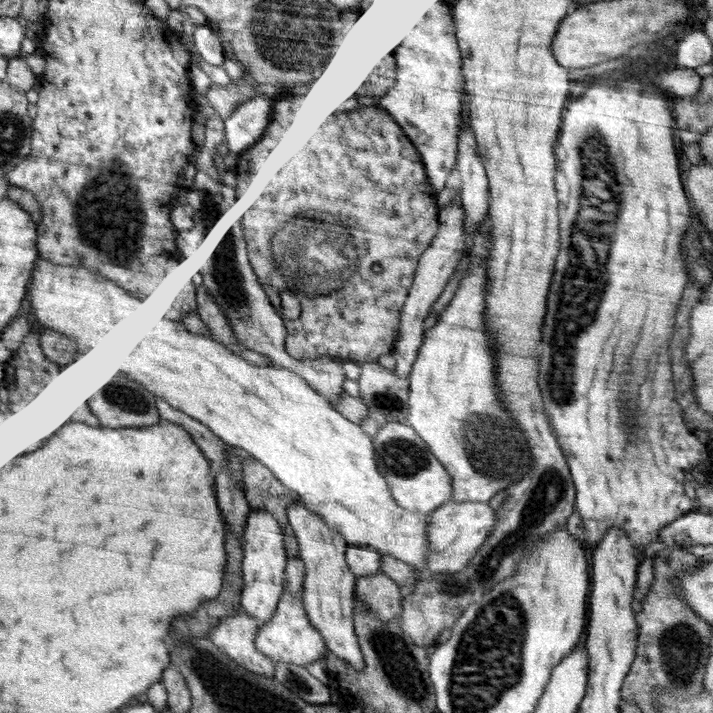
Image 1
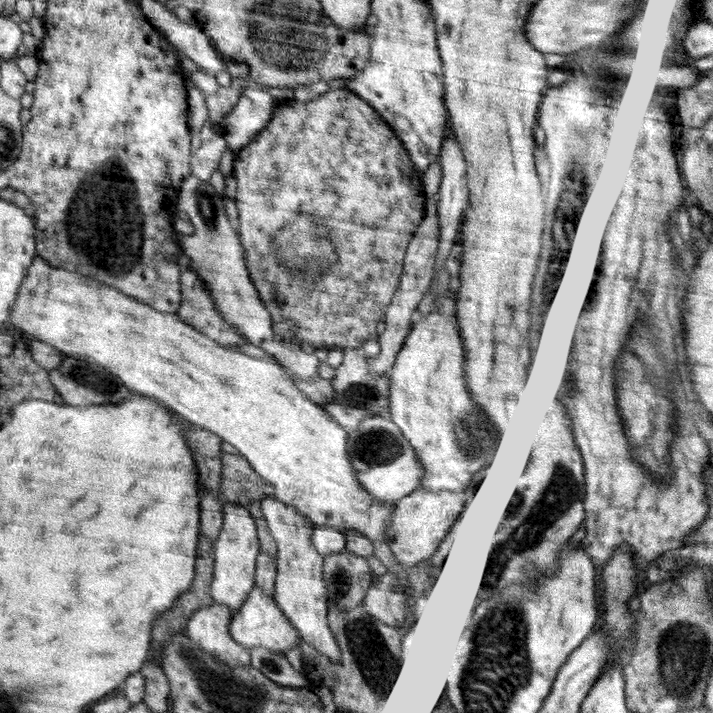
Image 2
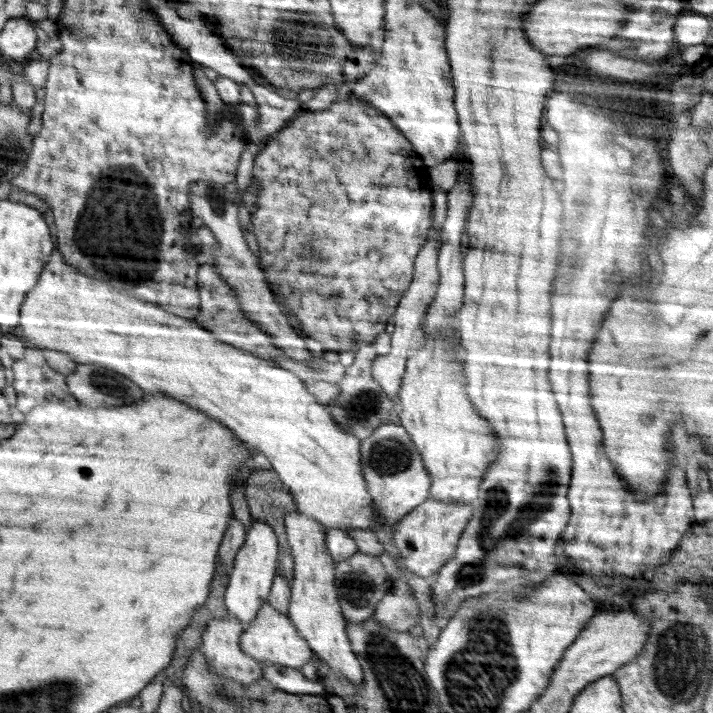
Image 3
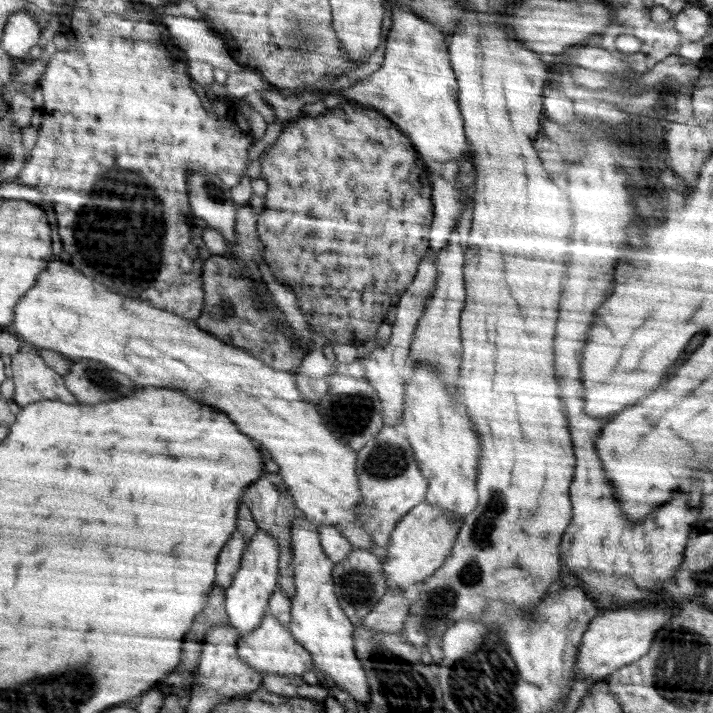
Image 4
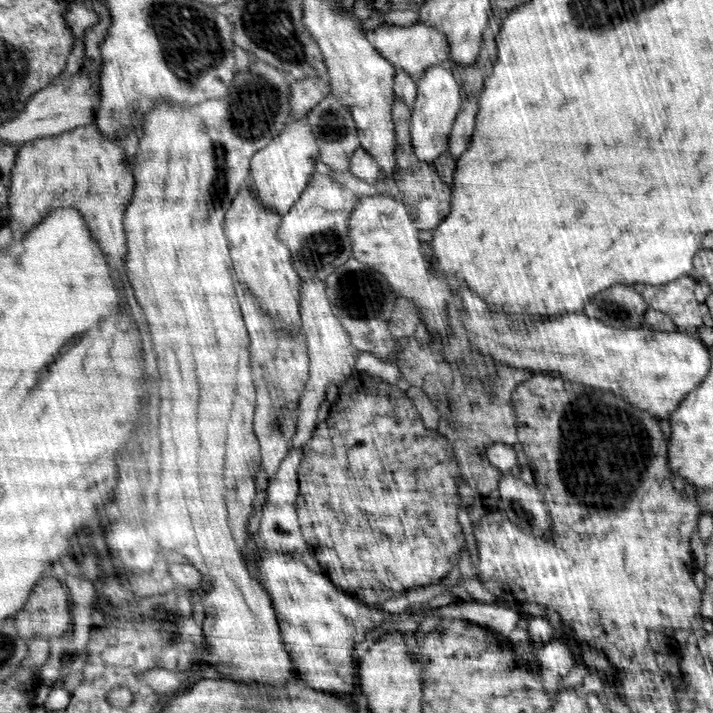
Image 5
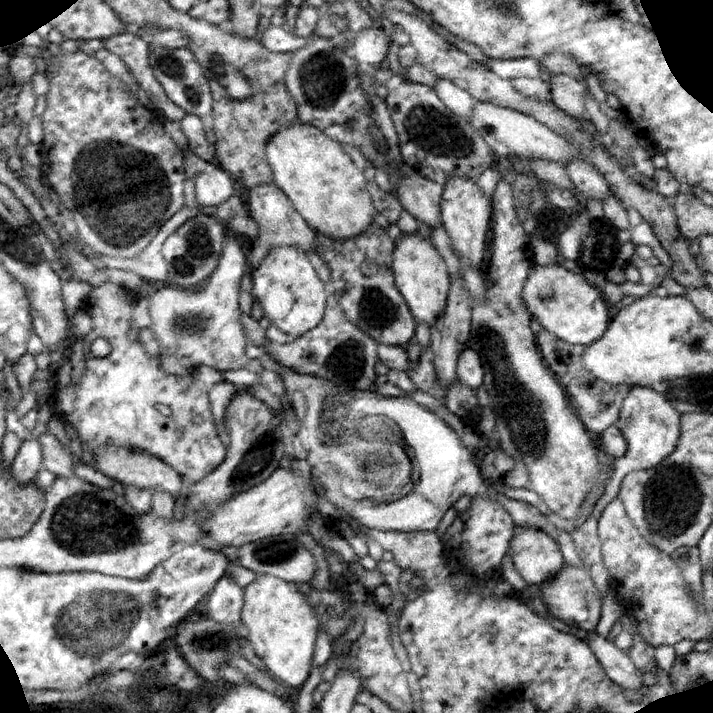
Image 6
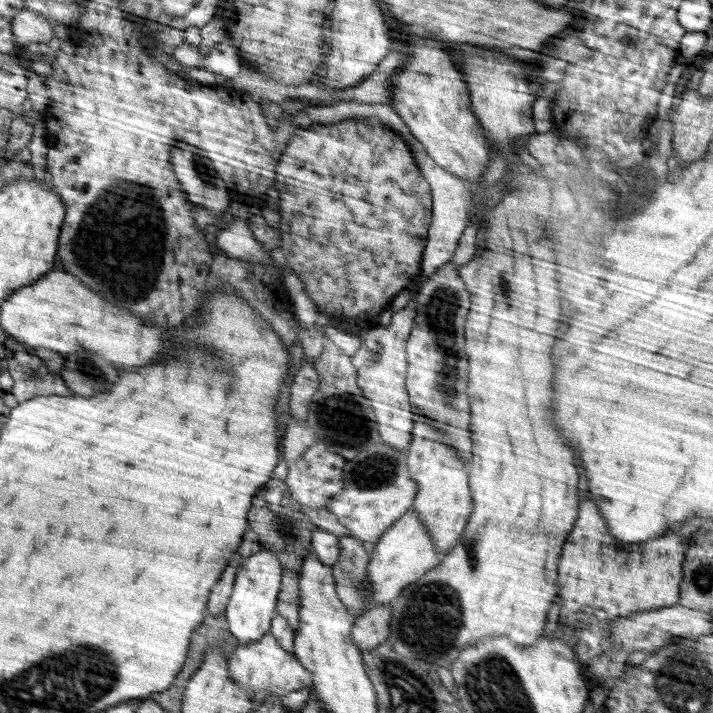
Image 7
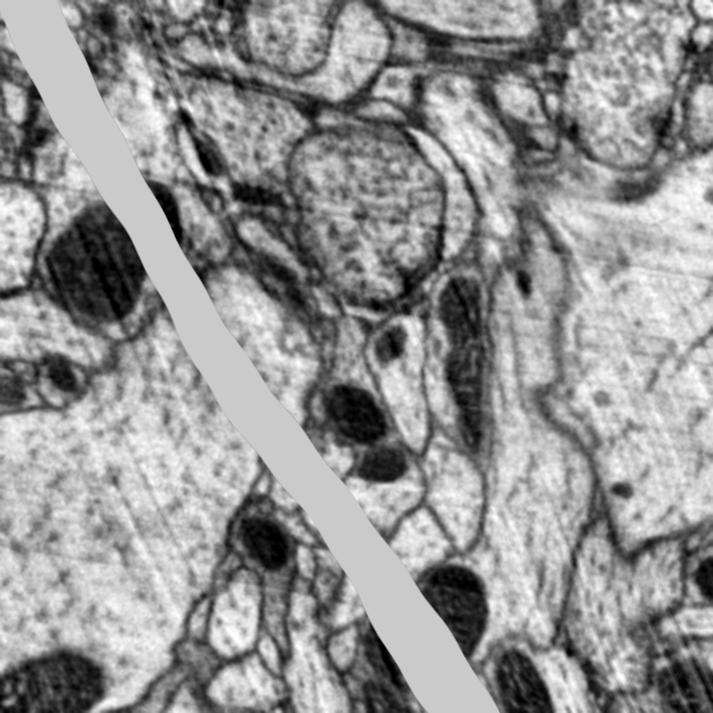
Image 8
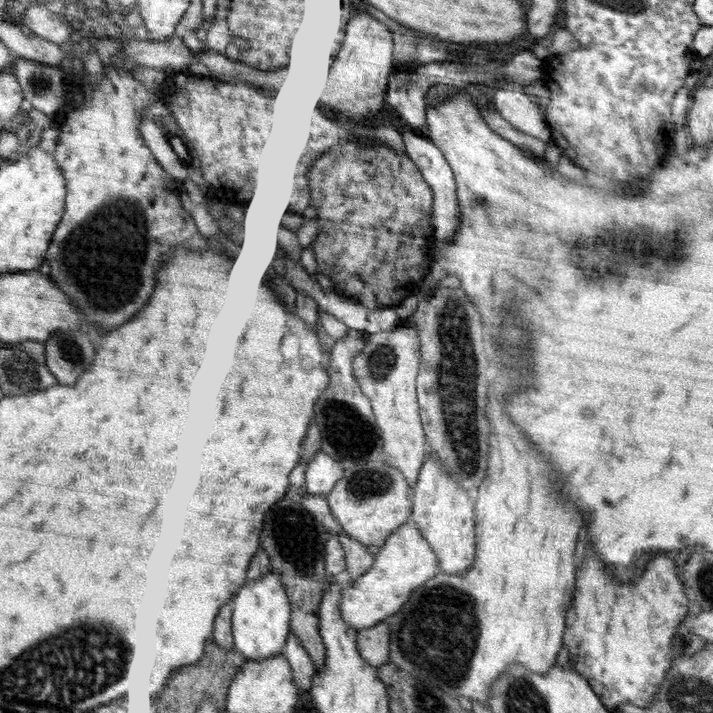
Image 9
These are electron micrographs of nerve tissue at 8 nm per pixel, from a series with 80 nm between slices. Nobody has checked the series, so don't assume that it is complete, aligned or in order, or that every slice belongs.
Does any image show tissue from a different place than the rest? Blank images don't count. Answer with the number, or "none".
6

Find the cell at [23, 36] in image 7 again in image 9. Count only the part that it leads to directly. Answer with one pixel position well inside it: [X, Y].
[44, 24]

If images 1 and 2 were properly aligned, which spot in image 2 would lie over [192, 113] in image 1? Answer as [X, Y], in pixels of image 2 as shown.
[184, 114]

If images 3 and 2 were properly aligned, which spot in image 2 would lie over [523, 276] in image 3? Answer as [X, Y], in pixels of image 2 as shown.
[514, 273]

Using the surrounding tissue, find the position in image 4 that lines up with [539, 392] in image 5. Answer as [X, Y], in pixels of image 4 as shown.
[179, 302]

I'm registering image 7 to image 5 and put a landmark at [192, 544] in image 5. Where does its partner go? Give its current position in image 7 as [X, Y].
[540, 187]

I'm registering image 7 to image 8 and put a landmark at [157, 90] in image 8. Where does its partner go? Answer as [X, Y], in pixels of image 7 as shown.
[143, 99]

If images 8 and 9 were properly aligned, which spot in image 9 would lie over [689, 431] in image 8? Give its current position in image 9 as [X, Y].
[673, 445]

